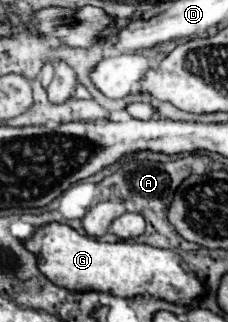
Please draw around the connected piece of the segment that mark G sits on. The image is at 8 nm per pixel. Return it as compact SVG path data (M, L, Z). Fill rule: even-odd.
M48 224L24 242L30 252L38 256L38 268L56 286L74 292L104 292L118 298L152 296L178 306L192 306L196 298L204 296L202 278L174 252L148 244L116 242L108 244L90 236L82 236L66 224Z

